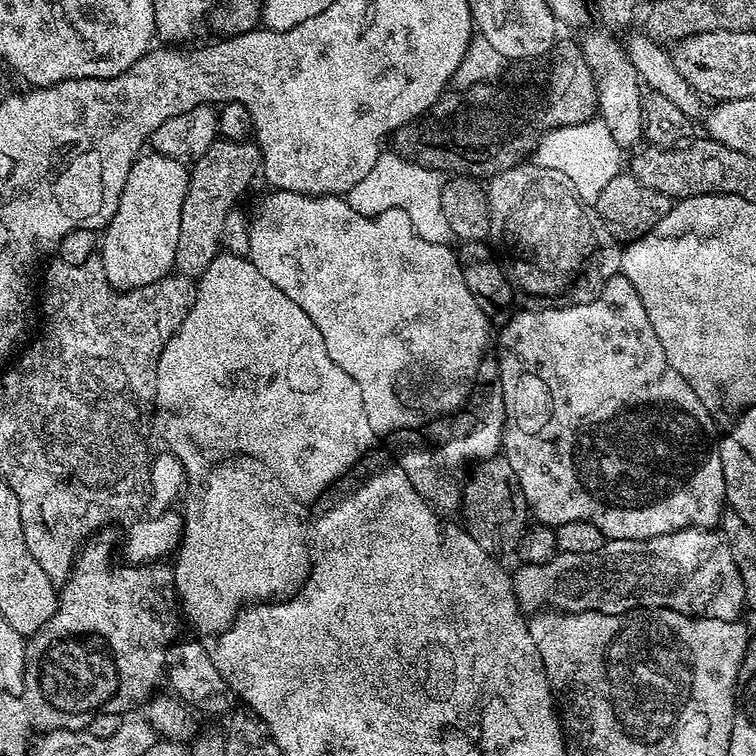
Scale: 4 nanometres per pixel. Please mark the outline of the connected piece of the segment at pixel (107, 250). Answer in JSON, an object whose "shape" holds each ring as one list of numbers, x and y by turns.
{"shape":[[155,150,141,154,134,162,126,178,126,186,122,186,118,210,107,228,103,229,102,239,98,244,98,259,102,262,104,277,111,282,113,288,129,292,135,288,150,286,150,282,158,282,175,269,178,222,182,222,182,202,188,189,188,173,189,169,185,165,169,156,161,156]]}

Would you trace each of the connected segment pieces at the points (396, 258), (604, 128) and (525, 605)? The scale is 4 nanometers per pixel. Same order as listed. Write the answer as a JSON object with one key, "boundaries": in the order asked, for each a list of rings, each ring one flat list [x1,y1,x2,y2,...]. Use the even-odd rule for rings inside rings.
{"boundaries":[[[279,190,273,191,271,194,273,196,266,197,257,206,256,217,254,215,251,217,250,250,248,251,247,259,251,260,254,266,258,266,258,270,263,276,270,282,274,282,274,286,278,286,278,290,282,290,282,294,286,294,286,298,290,298,290,302,295,302,298,306,302,306,302,310,310,318,310,322,314,322,314,326,318,326,318,334,322,336,322,342,326,342,326,354,330,354,330,358,334,358,334,362,338,362,338,366,342,366,342,370,346,370,349,380,358,382,358,386,362,386,362,402,366,406,366,418,370,418,370,426,374,430,374,434,379,436,381,441,387,445,392,455,395,456,400,468,406,470,406,478,410,478,414,490,418,490,418,494,422,494,422,498,428,504,431,504,437,513,459,513,464,499,464,482,466,479,466,468,463,468,463,464,469,463,468,465,471,465,473,462,489,460,491,456,497,455,501,451,504,442,504,399,502,398,500,371,498,370,498,362,496,361,494,325,486,318,486,314,482,314,482,306,478,306,478,301,474,298,474,294,470,294,470,286,466,286,466,278,462,278,462,266,460,265,459,255,447,244,439,245,436,242,426,242,423,231,420,231,417,225,413,224,410,214,406,214,404,210,394,209,384,214,378,214,377,216,367,216,366,214,358,214,358,210,354,210,354,206,350,206,343,195,307,196,306,194,298,194,294,191,282,192]],[[593,118,578,126,562,126,547,132,536,146,534,163,546,170,558,170,566,174,566,178,574,182,580,201,595,206,607,184,621,175,620,156,622,149,618,142,614,142,610,126,603,118]],[[687,528,670,534,662,534,658,538,650,538,649,540,608,540,602,546,602,550,598,550,594,554,566,554,562,552,545,564,521,563,519,567,520,569,517,572,513,571,511,573,512,585,514,586,516,600,521,609,528,614,535,613,541,606,547,606,557,612,601,612,602,614,622,614,623,612,635,612,642,608,669,608,675,612,681,612,683,616,693,618,705,616,706,618,718,618,719,620,740,620,742,616,740,611,743,610,744,604,746,605,742,574,738,574,738,566,734,566,730,546,725,542,719,531,711,528]]]}

